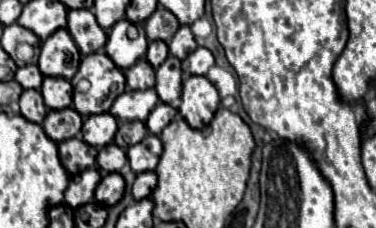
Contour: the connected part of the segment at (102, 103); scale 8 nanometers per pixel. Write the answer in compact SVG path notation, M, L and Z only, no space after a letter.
M107 53L83 55L79 71L71 79L71 83L77 85L81 79L87 79L91 83L91 89L87 93L73 93L73 107L83 117L107 113L115 97L125 91L125 75Z

